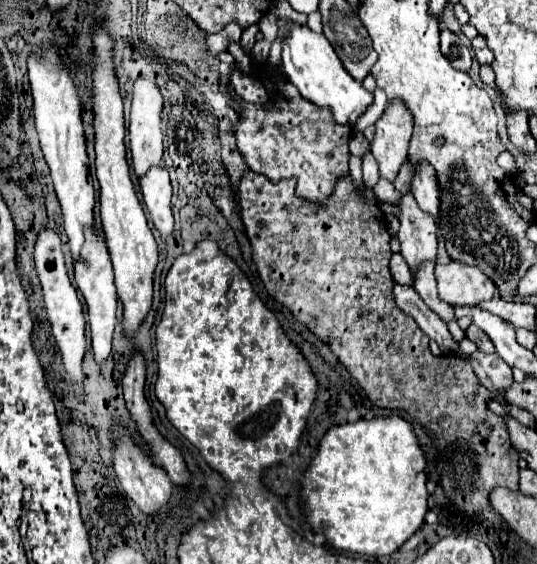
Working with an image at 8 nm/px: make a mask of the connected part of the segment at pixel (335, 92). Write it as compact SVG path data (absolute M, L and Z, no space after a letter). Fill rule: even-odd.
M280 20L280 24L288 30L288 36L282 40L282 68L288 80L300 90L306 100L318 106L330 106L338 124L354 126L356 118L366 112L374 96L344 70L340 58L324 34L316 34L308 26L302 26L294 20Z

